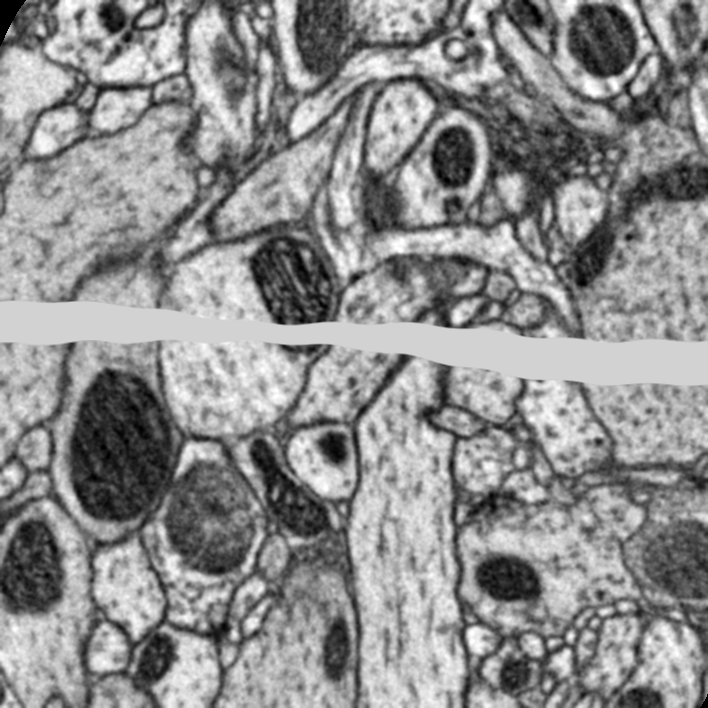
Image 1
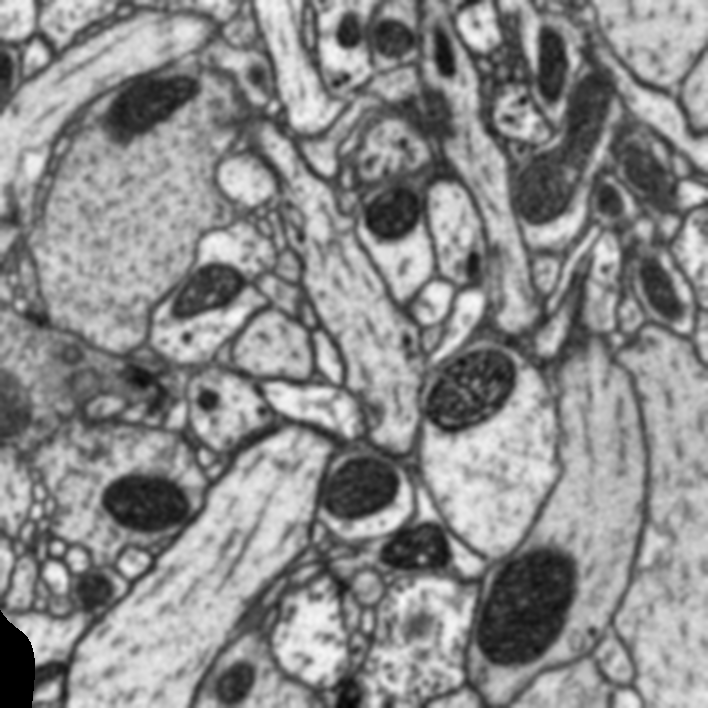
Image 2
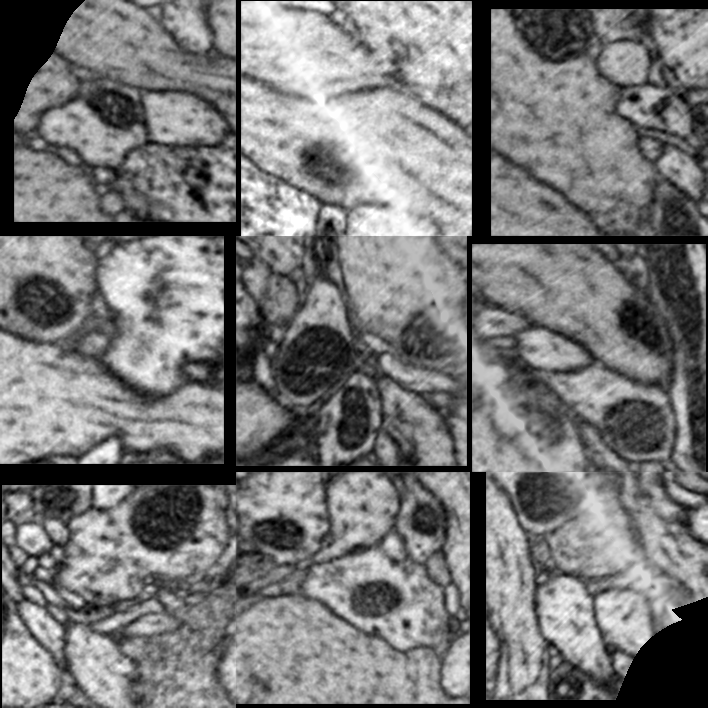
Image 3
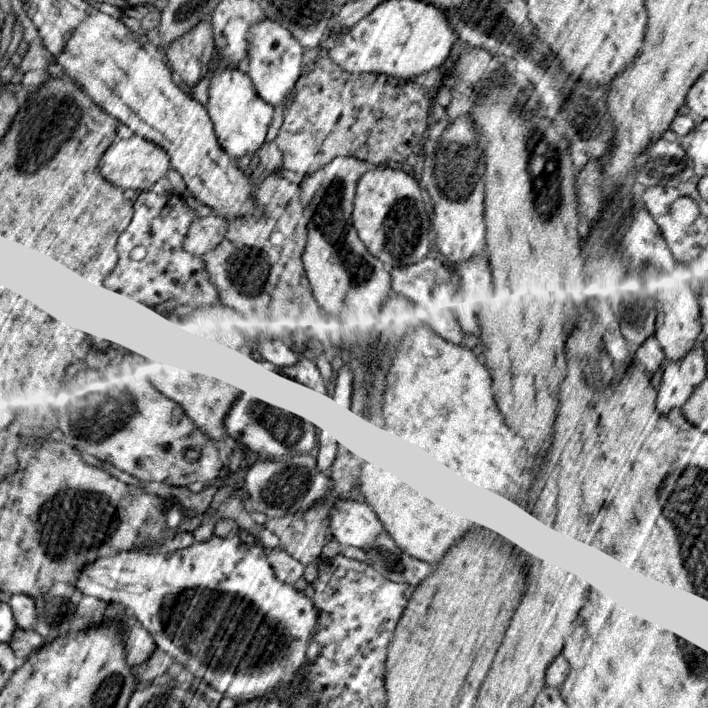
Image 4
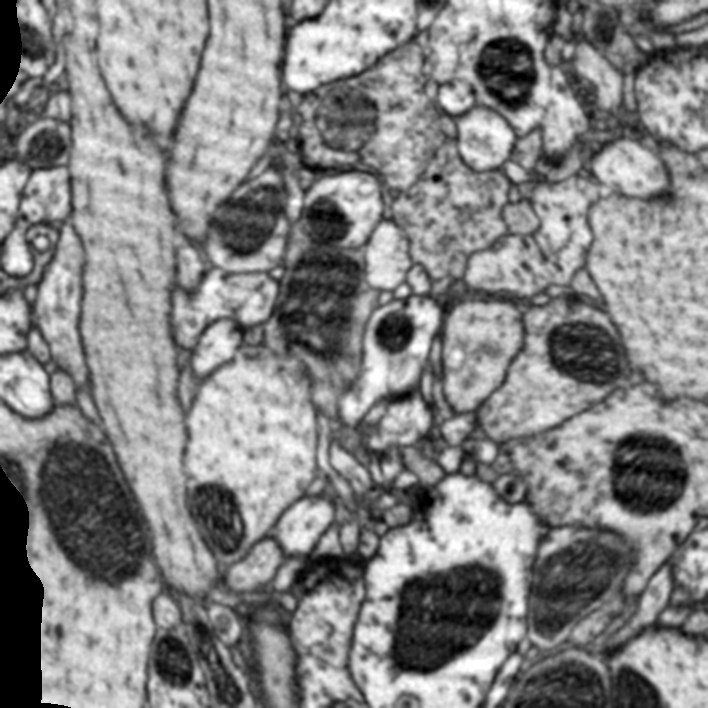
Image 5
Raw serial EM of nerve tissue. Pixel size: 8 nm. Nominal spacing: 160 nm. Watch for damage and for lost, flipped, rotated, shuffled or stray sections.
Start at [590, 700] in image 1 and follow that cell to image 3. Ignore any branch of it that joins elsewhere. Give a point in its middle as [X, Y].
[50, 632]

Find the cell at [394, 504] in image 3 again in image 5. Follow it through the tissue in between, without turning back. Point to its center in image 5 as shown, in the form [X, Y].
[482, 336]

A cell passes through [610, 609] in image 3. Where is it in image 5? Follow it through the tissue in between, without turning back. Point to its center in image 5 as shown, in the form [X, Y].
[457, 97]

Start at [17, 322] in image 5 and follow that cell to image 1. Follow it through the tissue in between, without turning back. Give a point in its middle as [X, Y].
[116, 110]

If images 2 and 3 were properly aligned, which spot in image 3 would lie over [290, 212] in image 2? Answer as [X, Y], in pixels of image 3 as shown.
[490, 591]

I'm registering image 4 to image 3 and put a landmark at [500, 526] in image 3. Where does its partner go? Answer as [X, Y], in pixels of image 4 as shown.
[263, 215]

